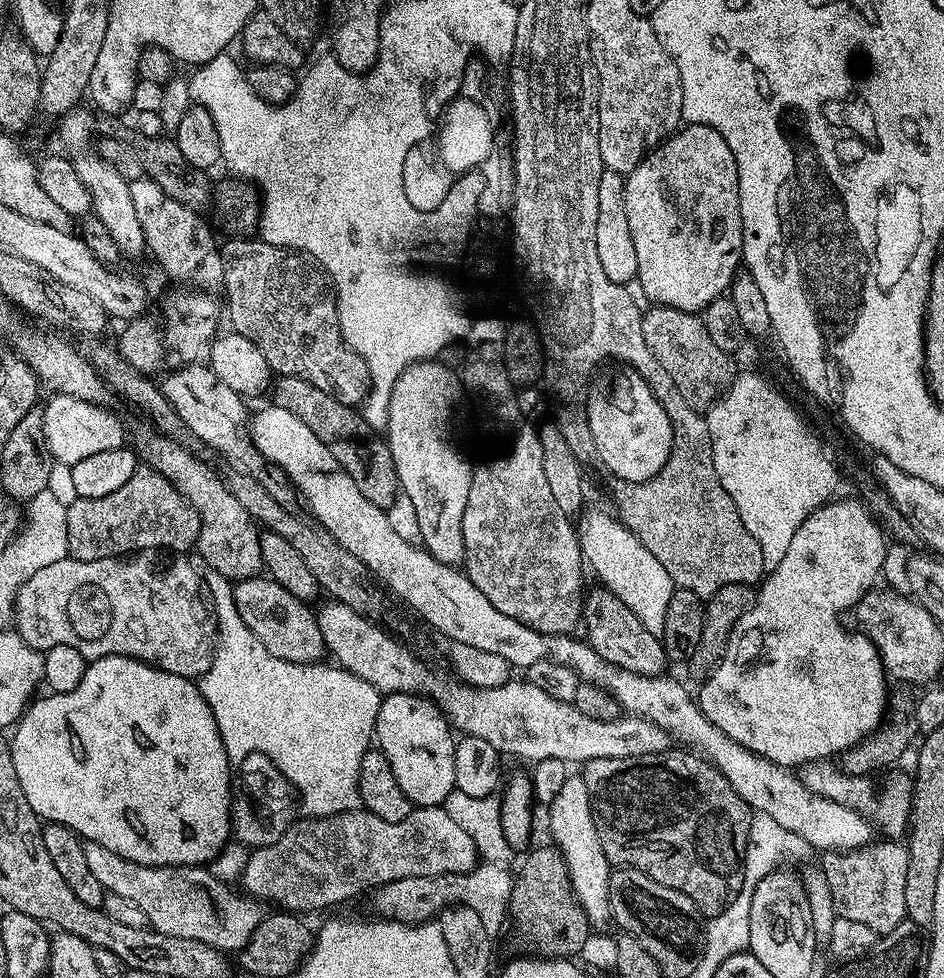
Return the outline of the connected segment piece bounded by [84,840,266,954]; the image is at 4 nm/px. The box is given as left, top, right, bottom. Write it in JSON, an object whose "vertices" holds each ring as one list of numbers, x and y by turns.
{"vertices":[[84,840,84,849,86,862,98,882,102,882,105,893,134,902,146,914,148,923,155,932,170,934,174,938,194,938,225,954,236,954,246,946,246,942,250,942,254,930,258,930,265,918,266,908,261,901,239,891,231,892,228,889,231,887,219,880,207,867,142,866,89,840]]}

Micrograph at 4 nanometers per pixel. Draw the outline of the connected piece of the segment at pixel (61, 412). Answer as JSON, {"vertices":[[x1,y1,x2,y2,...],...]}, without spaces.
{"vertices":[[61,392,49,397,48,404,43,405,44,437,48,453,57,465,71,466,82,462,82,458,102,454,102,450,125,447,124,424,111,412,111,407,91,404,82,398,70,398]]}

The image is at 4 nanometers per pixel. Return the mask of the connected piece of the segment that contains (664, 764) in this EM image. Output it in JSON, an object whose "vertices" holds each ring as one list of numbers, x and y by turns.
{"vertices":[[669,750,634,758,594,758,583,765,582,777,586,782,586,789,589,790,594,826,597,828,598,838,601,839,602,848,610,864,637,868,642,874,654,878,654,882,662,882,662,886,670,886,670,890,678,890,686,894,686,898,695,902,697,913,711,918,722,914,722,910,726,910,726,906,730,906,730,902,738,898,738,890,742,890,744,885,744,855,746,854,750,809,748,803,732,789,730,782,726,782,726,778,716,768,701,759,699,755,688,750,683,751]]}

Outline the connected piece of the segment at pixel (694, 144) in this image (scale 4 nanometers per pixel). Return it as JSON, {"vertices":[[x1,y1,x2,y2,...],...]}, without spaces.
{"vertices":[[688,124,672,133,667,140,657,144,633,172,627,173,624,178,624,193,626,194,626,222,630,222,630,238,634,238,634,250,638,257,638,270,636,280,644,291,644,296,653,305,674,310,703,313,707,304,714,302,714,298,725,295,731,289,732,281,744,255,742,242,742,210,738,198,738,166,734,162,734,154,730,154,730,146,726,146,726,138,718,134,710,126,701,124]]}

